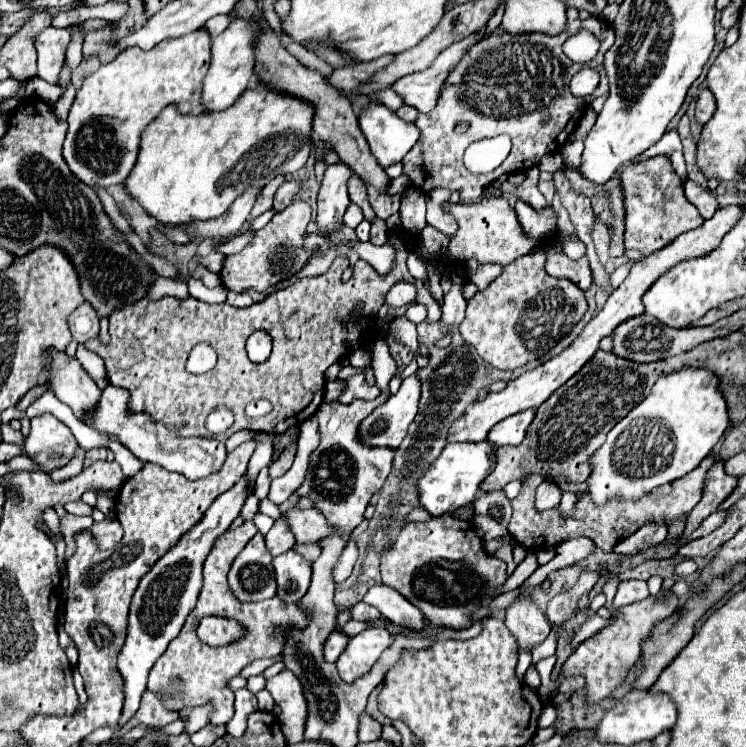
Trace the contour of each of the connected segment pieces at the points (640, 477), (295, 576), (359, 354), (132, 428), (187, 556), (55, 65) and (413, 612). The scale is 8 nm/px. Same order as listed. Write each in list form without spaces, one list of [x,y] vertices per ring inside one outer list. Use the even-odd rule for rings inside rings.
[[[683,368],[675,374],[661,376],[653,388],[651,394],[631,410],[621,422],[613,426],[613,430],[607,434],[607,440],[603,448],[599,448],[591,456],[593,472],[589,476],[589,496],[597,506],[603,506],[605,502],[613,498],[621,500],[637,500],[651,492],[653,488],[673,482],[685,474],[689,474],[693,468],[699,466],[699,462],[711,452],[711,448],[719,442],[725,428],[729,426],[729,412],[727,402],[723,394],[717,388],[717,376],[711,370],[705,368]]]
[[[295,550],[273,558],[277,574],[277,594],[285,602],[297,602],[305,596],[311,582],[311,562]]]
[[[358,349],[349,355],[350,365],[355,368],[364,368],[371,365],[372,354]]]
[[[109,384],[101,394],[101,400],[99,400],[95,414],[91,414],[87,422],[91,424],[91,428],[107,432],[109,436],[117,436],[119,442],[123,446],[127,446],[141,462],[159,464],[165,470],[183,474],[189,480],[205,478],[213,472],[217,472],[223,466],[223,462],[227,458],[225,442],[219,442],[219,440],[213,440],[213,438],[183,438],[183,436],[177,436],[163,422],[155,422],[147,414],[129,414],[127,402],[129,402],[129,392],[125,388]]]
[[[243,476],[233,488],[223,492],[211,508],[205,512],[203,520],[187,532],[175,548],[171,548],[145,578],[139,582],[139,588],[135,590],[131,610],[129,610],[129,628],[127,628],[127,640],[123,644],[123,650],[117,658],[117,670],[123,676],[125,682],[125,704],[119,718],[119,726],[123,726],[139,708],[139,700],[147,688],[147,676],[157,658],[165,652],[167,644],[179,634],[179,630],[185,624],[185,618],[195,608],[199,588],[203,582],[203,560],[211,552],[211,546],[215,538],[231,526],[231,522],[239,516],[247,496],[251,494],[251,482],[247,476]]]
[[[45,28],[39,36],[35,36],[35,48],[37,48],[37,64],[39,64],[39,78],[47,80],[49,84],[59,82],[59,72],[65,60],[67,44],[71,40],[69,28]]]
[[[385,584],[373,586],[367,594],[367,604],[375,606],[383,618],[403,626],[423,626],[423,614],[405,596],[387,588]]]

